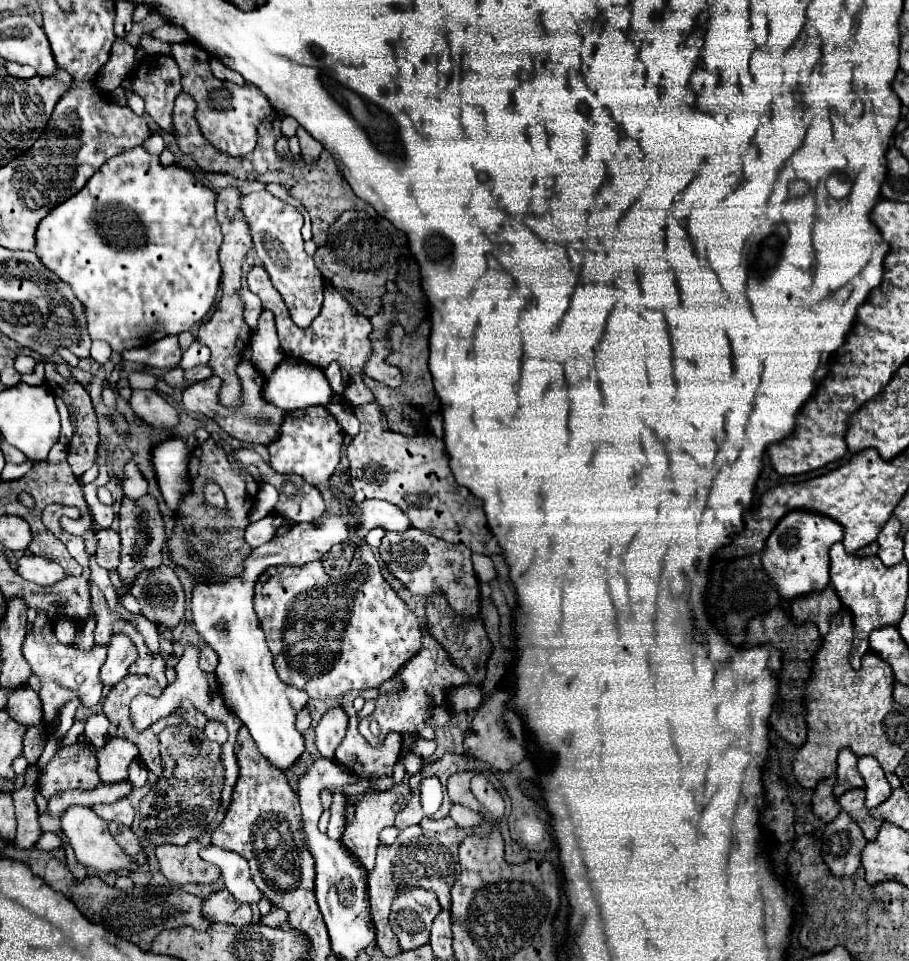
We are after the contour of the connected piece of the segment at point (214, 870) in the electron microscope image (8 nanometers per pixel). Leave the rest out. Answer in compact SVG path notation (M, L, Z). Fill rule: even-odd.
M210 833L182 847L176 845L156 847L156 861L160 873L174 885L216 881L220 877L220 869L200 857L200 851L208 845L210 845Z

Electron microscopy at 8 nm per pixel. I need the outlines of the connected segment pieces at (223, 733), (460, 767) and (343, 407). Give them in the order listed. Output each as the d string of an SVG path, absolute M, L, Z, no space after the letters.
M208 719L206 727L204 727L204 735L206 735L210 741L216 741L216 743L224 743L224 741L228 739L228 731L226 731L224 723L214 721L214 719Z
M446 753L442 755L438 761L434 763L424 763L424 771L420 771L420 777L426 775L438 775L442 783L446 783L446 779L456 773L456 771L468 771L468 769L476 769L480 767L478 761L466 757L466 755L456 755L456 753Z
M330 403L330 405L326 405L326 409L338 421L340 429L344 431L344 435L348 435L348 437L356 437L358 435L358 427L360 425L358 425L358 419L356 419L352 407L348 407L346 403Z

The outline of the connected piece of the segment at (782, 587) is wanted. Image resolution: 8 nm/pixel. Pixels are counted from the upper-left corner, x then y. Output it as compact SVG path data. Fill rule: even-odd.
M806 509L788 511L770 533L762 553L762 567L776 581L778 593L784 599L794 599L798 595L808 595L810 591L820 591L826 587L830 583L828 551L836 541L842 541L842 535L844 527L840 527L840 523L832 517Z

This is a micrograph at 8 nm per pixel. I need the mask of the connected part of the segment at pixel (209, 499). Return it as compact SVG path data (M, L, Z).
M208 483L208 485L206 485L204 497L206 497L206 503L212 505L212 507L218 507L218 509L224 509L224 507L226 507L224 495L222 495L222 491L218 489L218 485L214 485L214 483Z

